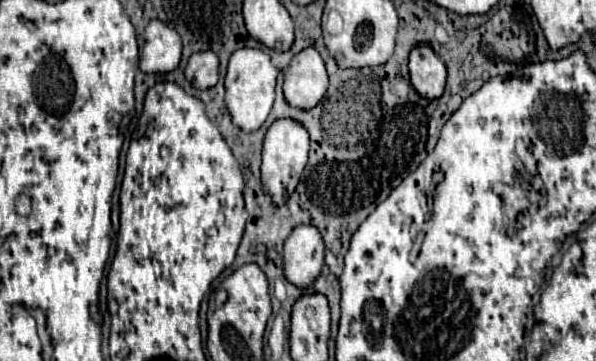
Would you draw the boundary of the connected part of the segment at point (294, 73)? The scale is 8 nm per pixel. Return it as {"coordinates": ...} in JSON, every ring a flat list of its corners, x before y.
{"coordinates":[[304,48,296,54,284,72,284,96,290,106,312,108,328,88,328,74,316,48]]}

